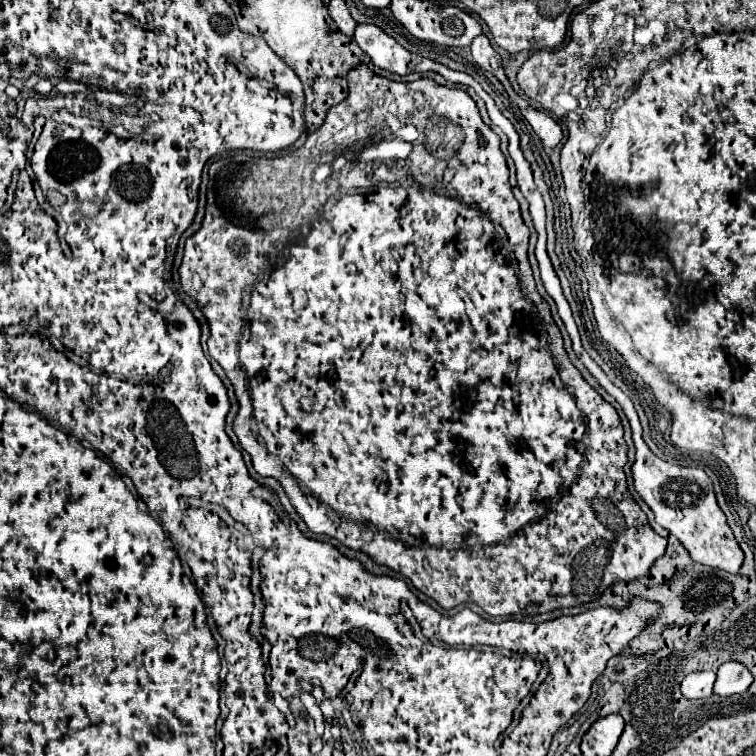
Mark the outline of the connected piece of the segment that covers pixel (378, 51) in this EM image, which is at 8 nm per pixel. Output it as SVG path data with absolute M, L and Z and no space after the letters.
M359 24L353 34L359 48L371 58L377 68L407 76L417 70L415 58L403 46L399 46L391 36L373 24Z

